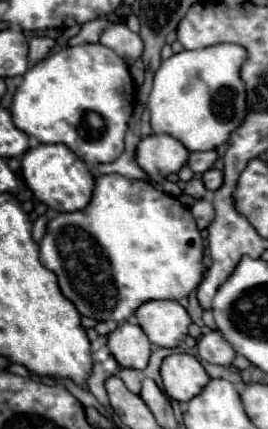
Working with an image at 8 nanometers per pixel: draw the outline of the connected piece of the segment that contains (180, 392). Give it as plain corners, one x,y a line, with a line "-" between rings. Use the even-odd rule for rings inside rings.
187,353
169,355
161,365
165,393
175,401
191,401
209,383
209,375
201,363

